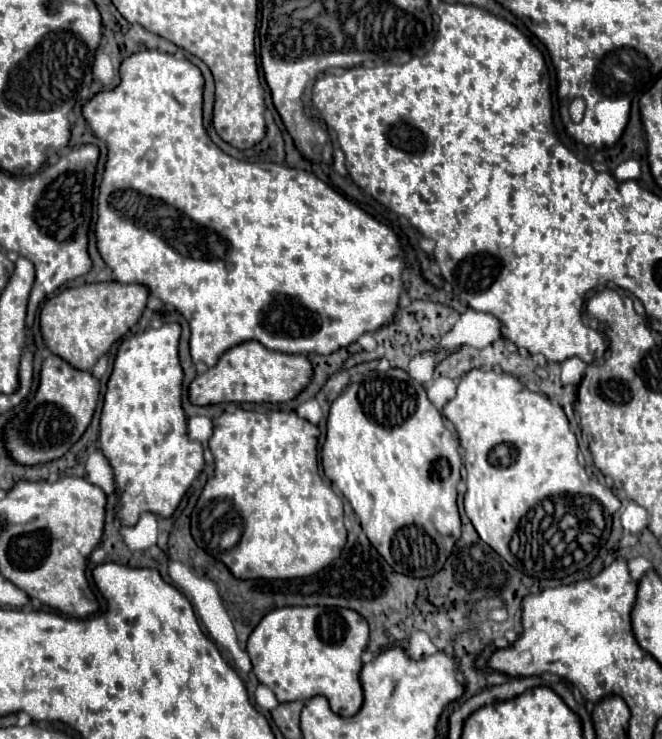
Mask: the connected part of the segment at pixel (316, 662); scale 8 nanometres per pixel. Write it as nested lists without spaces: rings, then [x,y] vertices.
[[[287,606],[287,608],[277,608],[277,610],[271,610],[261,622],[259,626],[251,632],[249,636],[249,642],[247,642],[247,652],[251,656],[251,662],[253,662],[253,672],[255,676],[259,678],[261,684],[269,686],[277,700],[279,702],[293,702],[293,700],[309,700],[313,696],[325,696],[331,704],[331,710],[339,716],[355,716],[361,706],[363,706],[363,688],[361,688],[361,682],[359,682],[359,672],[361,672],[361,654],[363,650],[367,648],[367,642],[369,642],[369,626],[367,626],[367,620],[357,614],[355,610],[349,610],[349,608],[321,608],[321,606]]]

